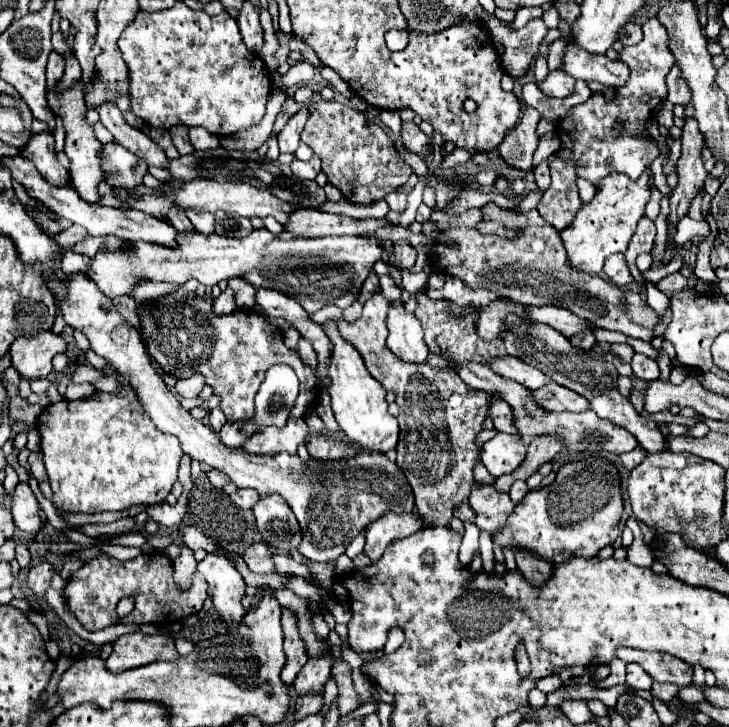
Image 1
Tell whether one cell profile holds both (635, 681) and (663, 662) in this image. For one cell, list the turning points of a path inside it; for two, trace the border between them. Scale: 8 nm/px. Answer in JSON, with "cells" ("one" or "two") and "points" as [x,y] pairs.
{"cells":"two","points":[[627,664],[637,663],[637,665],[640,665],[648,673],[648,676],[651,676],[652,680],[654,681]]}

